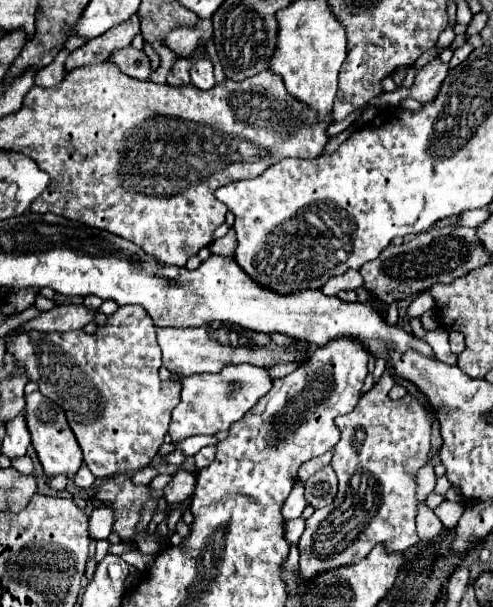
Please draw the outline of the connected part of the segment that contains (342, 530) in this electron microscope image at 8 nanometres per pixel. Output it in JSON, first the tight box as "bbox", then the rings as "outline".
{"bbox":[300,368,432,580],"outline":[[[387,368],[380,382],[368,390],[358,406],[344,416],[336,418],[336,426],[340,430],[340,442],[334,446],[332,466],[340,480],[338,494],[334,502],[326,508],[318,508],[308,520],[300,540],[300,576],[302,580],[310,580],[310,576],[318,576],[318,572],[330,572],[340,566],[356,564],[366,558],[368,552],[382,544],[386,552],[404,552],[406,548],[418,542],[416,536],[416,472],[420,466],[428,462],[430,454],[430,430],[432,420],[428,418],[426,408],[412,396],[404,396],[402,400],[390,400],[388,392],[394,384],[393,373]]]}

